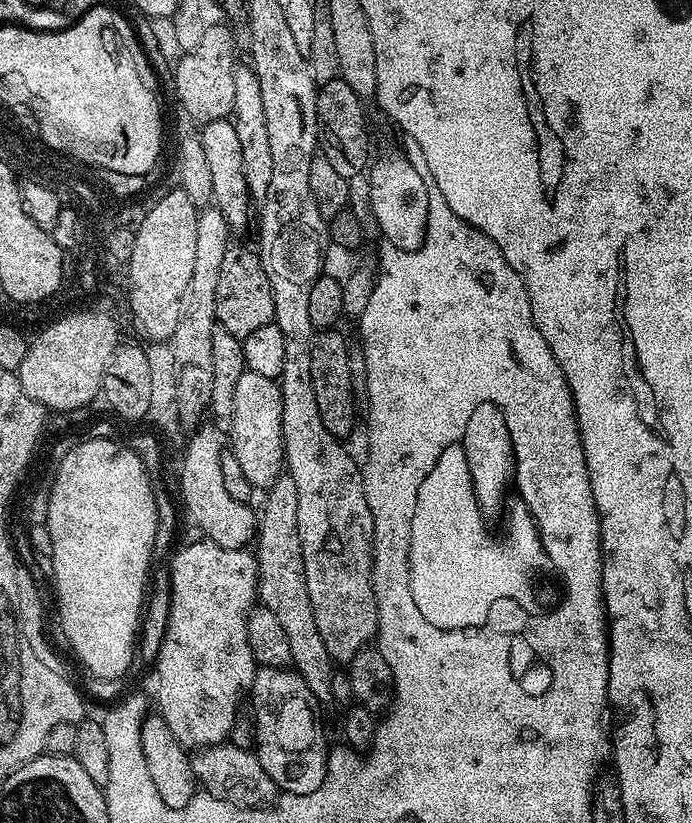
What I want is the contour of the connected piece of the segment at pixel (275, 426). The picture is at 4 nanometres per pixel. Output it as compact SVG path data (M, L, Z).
M245 371L234 389L230 450L242 466L253 489L266 490L285 471L284 439L282 438L282 394L277 381L262 374Z

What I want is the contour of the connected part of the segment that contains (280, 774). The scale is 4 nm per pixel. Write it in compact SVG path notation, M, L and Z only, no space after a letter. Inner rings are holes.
M257 667L256 677L250 689L250 704L256 715L256 745L254 751L262 770L270 774L277 789L290 796L307 796L319 793L324 775L328 773L328 753L330 744L324 741L324 724L320 721L321 705L299 673L291 667L261 668Z

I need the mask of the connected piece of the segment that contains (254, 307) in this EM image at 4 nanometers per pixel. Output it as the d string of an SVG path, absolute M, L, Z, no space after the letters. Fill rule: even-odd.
M230 246L222 258L222 271L218 274L218 290L216 291L216 322L230 334L241 338L254 334L261 326L273 323L274 294L270 290L270 278L266 278L266 270L260 261L259 251L248 248Z

